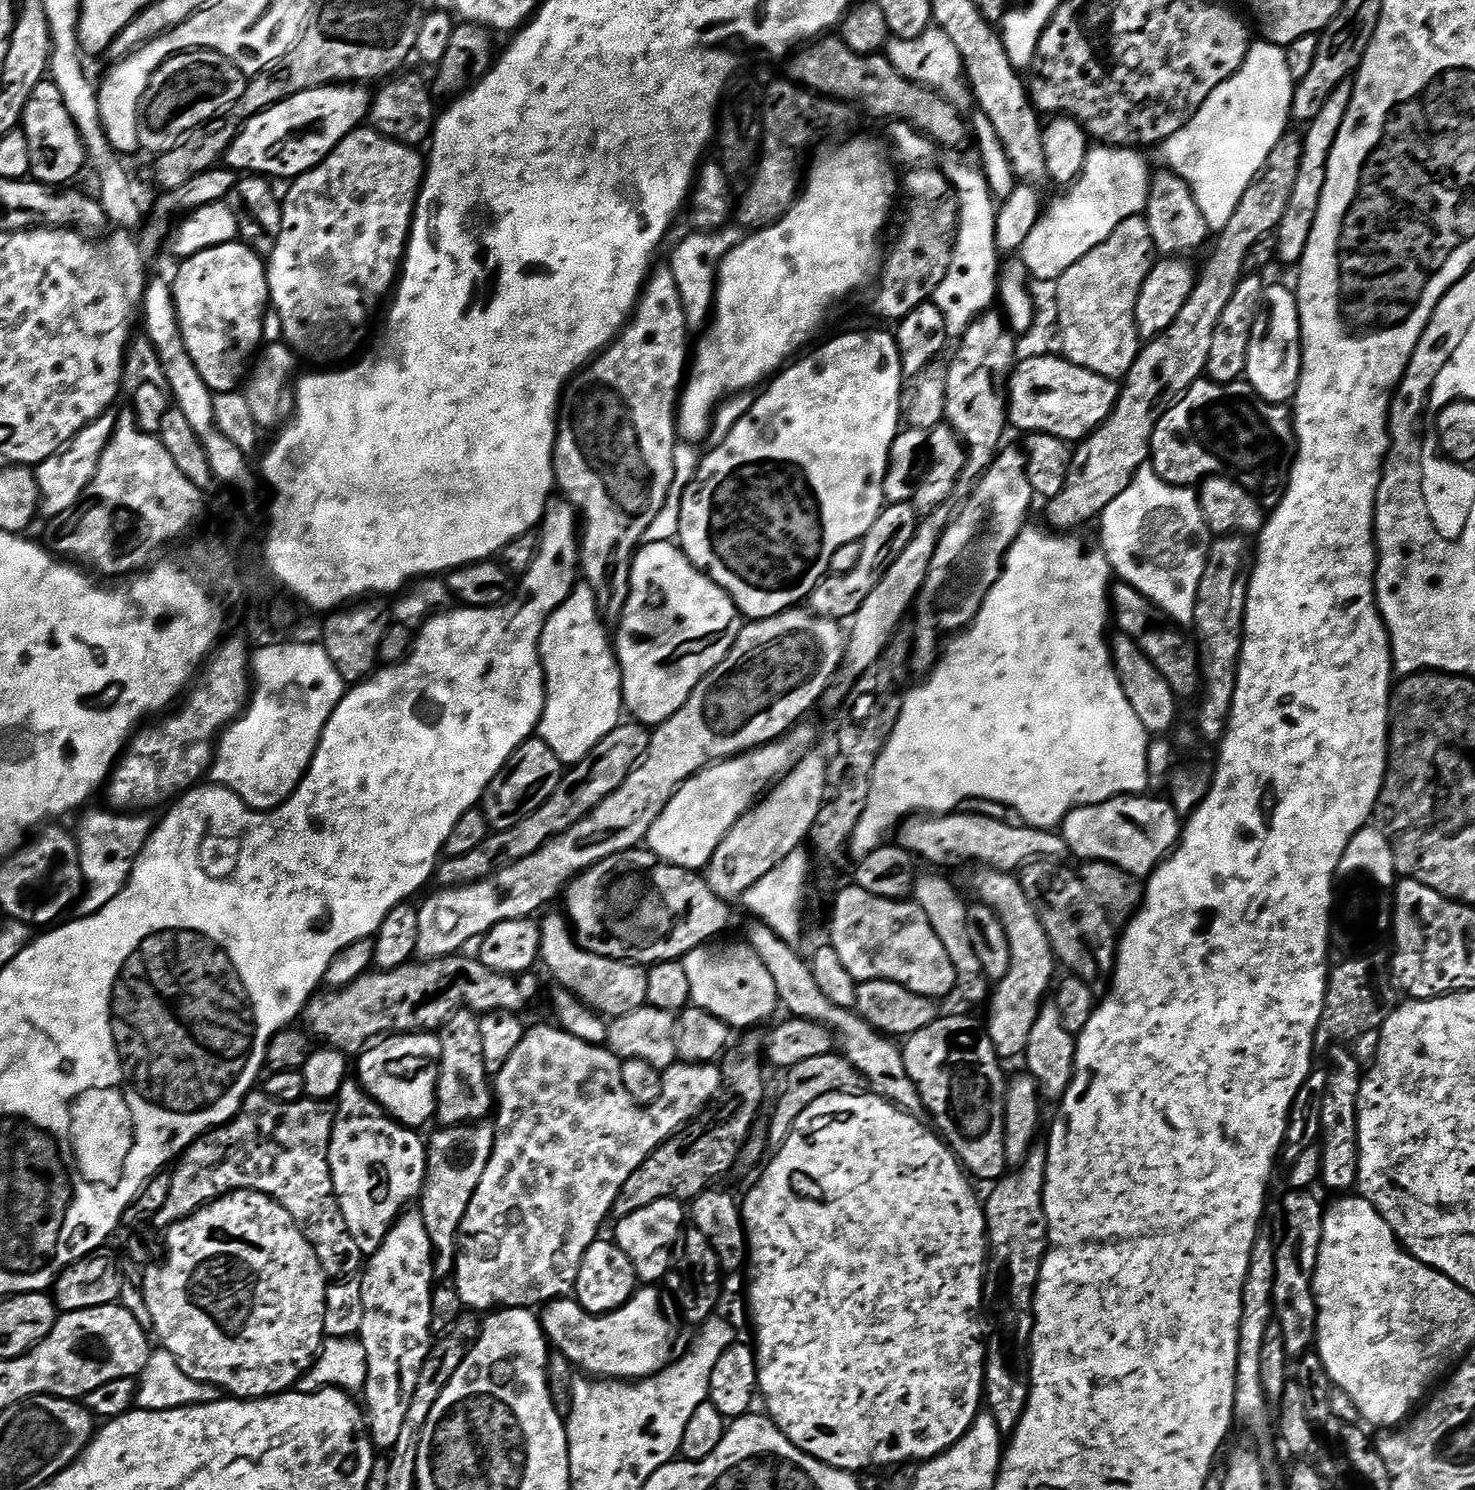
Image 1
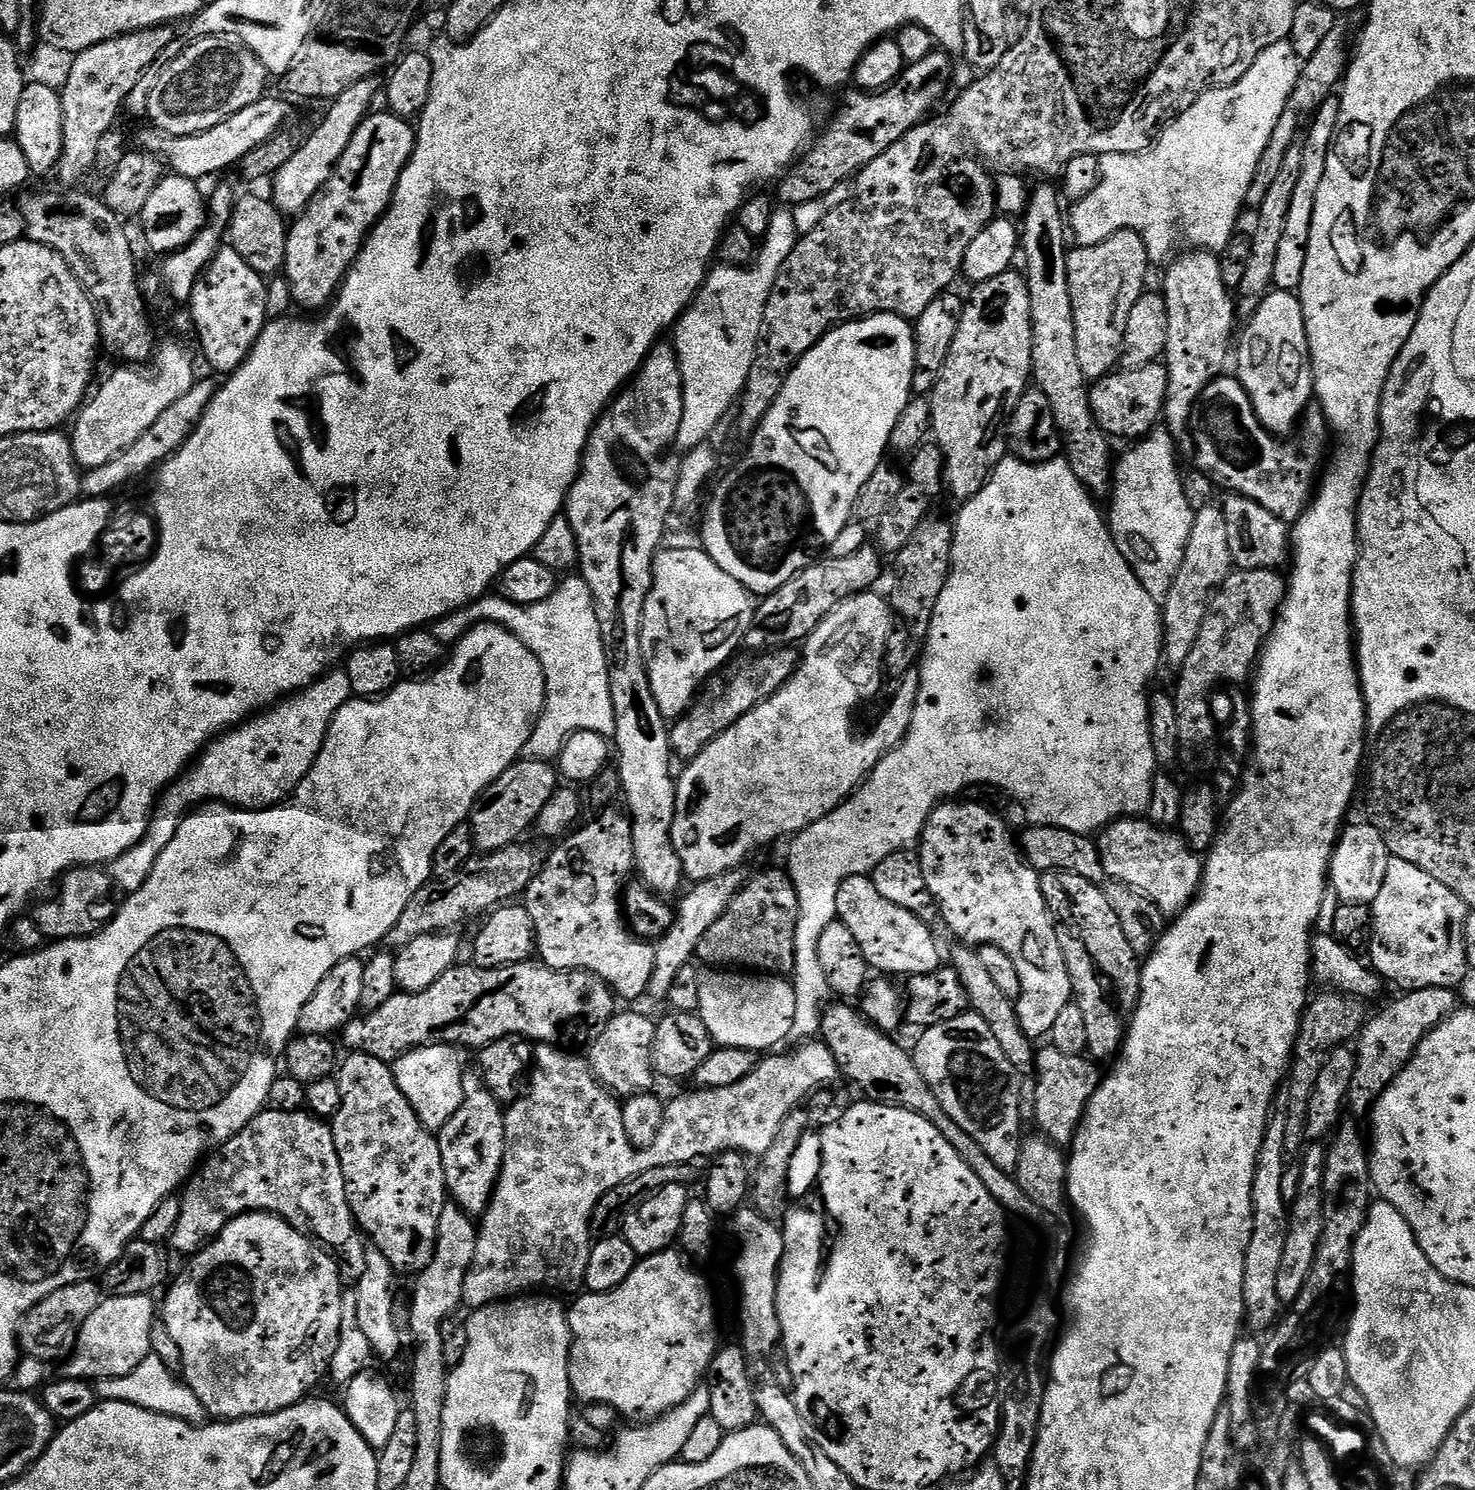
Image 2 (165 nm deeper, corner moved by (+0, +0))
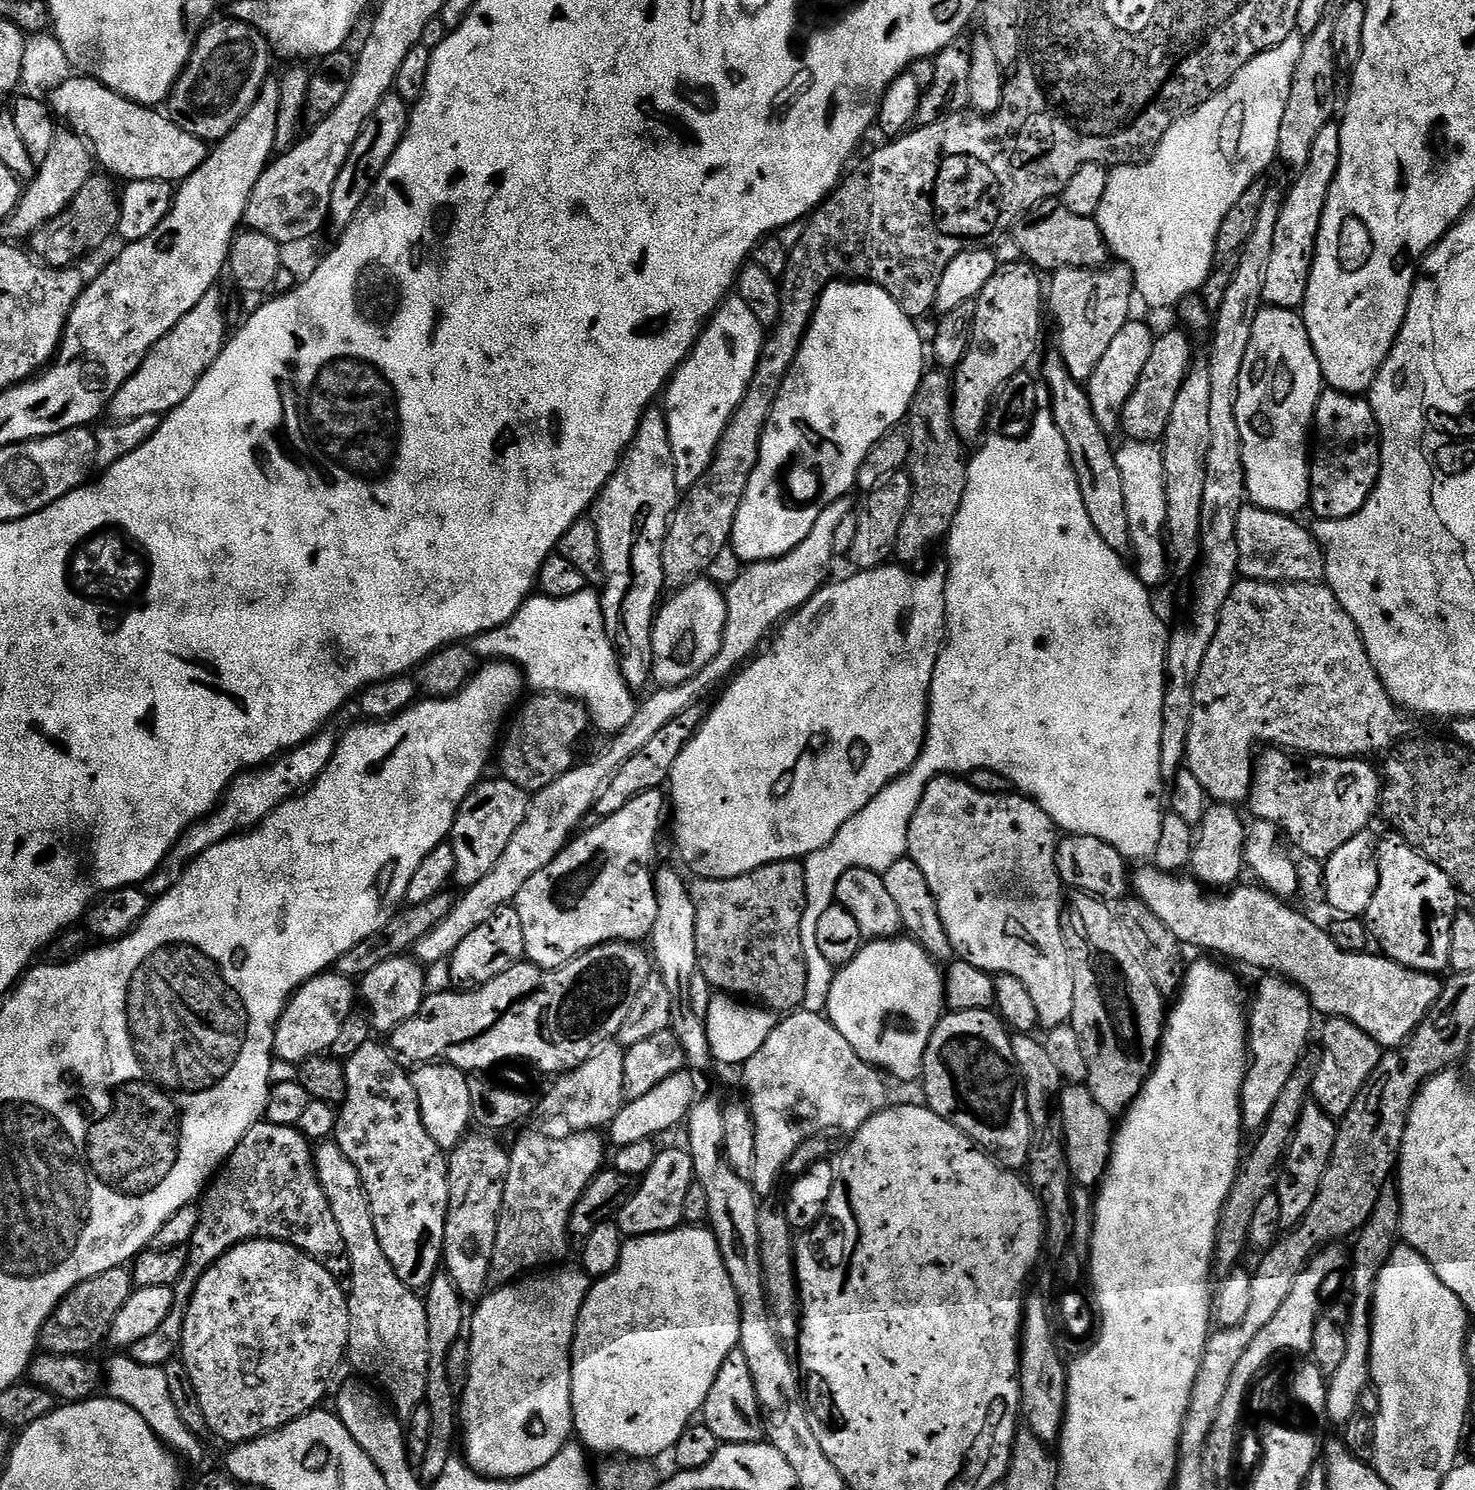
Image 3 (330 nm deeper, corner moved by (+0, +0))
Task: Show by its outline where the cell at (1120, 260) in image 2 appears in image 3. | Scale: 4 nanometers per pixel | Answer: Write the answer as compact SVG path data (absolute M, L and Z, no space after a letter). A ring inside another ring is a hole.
M1119 262L1102 268L1059 268L1051 273L1052 285L1046 288L1046 308L1052 311L1052 320L1056 323L1056 344L1058 355L1064 360L1064 365L1070 374L1081 382L1087 382L1094 374L1094 366L1102 362L1102 354L1110 347L1110 342L1126 326L1132 312L1132 296L1134 300L1134 285L1132 272Z

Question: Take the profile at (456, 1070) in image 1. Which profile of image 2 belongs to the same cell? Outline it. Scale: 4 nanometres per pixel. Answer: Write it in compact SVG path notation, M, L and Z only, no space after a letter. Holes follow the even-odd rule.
M469 1087L460 1109L448 1119L446 1126L438 1129L444 1187L460 1209L473 1218L483 1217L488 1209L488 1202L496 1189L496 1180L500 1176L500 1166L504 1163L502 1104L500 1108L495 1100L497 1097L487 1087L484 1088Z

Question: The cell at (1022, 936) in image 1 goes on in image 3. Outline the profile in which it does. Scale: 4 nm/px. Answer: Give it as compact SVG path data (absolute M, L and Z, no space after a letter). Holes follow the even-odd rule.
M956 774L947 776L936 776L930 782L930 786L926 786L926 794L922 794L922 802L918 802L918 810L914 810L914 818L908 827L908 850L906 853L907 859L916 863L918 870L922 870L922 874L926 874L926 882L930 885L930 894L934 894L934 902L938 902L938 914L942 914L942 926L946 926L946 934L950 938L950 946L953 953L956 954L972 954L968 952L980 952L979 959L982 961L983 967L993 974L1003 974L1018 978L1018 982L1022 982L1022 986L1026 986L1026 994L1030 994L1030 1002L1034 1002L1035 1008L1038 1010L1038 1018L1040 1019L1040 1028L1047 1030L1057 1028L1063 1024L1069 1023L1074 1010L1074 978L1072 977L1072 962L1067 944L1064 943L1064 925L1062 917L1064 915L1064 905L1066 903L1066 888L1060 879L1058 866L1056 865L1056 845L1058 843L1058 829L1055 822L1050 818L1050 814L1046 814L1046 810L1042 810L1034 800L1029 800L1023 794L1015 794L1016 796L999 796L996 792L979 792L972 784L967 784L967 779L961 778Z

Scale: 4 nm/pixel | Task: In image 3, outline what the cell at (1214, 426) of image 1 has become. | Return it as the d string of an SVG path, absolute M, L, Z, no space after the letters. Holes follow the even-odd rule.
M1325 387L1323 391L1320 393L1320 397L1318 398L1318 402L1316 403L1316 418L1314 421L1314 447L1310 452L1310 479L1312 481L1312 491L1310 493L1310 508L1311 511L1316 511L1315 514L1321 520L1327 520L1329 522L1333 520L1345 520L1346 518L1350 518L1354 514L1358 514L1362 510L1362 506L1366 506L1366 502L1370 498L1370 494L1374 490L1374 486L1378 482L1378 478L1380 477L1380 427L1378 426L1378 422L1376 421L1376 415L1374 414L1374 410L1372 409L1371 403L1363 395L1353 394L1351 392L1340 392L1336 388Z

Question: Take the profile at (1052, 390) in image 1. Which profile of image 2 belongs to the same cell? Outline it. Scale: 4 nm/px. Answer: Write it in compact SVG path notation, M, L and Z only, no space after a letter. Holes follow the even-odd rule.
M1157 362L1101 376L1088 388L1088 404L1092 407L1093 420L1109 437L1143 438L1159 425L1156 423L1161 423L1167 393L1168 369L1163 363Z

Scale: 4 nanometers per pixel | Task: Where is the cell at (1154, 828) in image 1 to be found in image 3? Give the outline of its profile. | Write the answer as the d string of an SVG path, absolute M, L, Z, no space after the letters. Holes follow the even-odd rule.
M1155 866L1137 868L1140 869L1137 872L1135 869L1130 876L1134 892L1136 888L1135 895L1164 923L1181 945L1193 944L1196 948L1205 948L1208 951L1205 953L1208 954L1221 952L1222 955L1233 956L1252 968L1261 968L1261 973L1275 974L1291 980L1308 995L1313 1013L1320 1015L1321 1012L1324 1018L1349 1020L1374 1043L1379 1044L1381 1049L1402 1047L1416 1033L1417 1026L1427 1020L1428 1011L1440 997L1442 984L1433 973L1407 968L1383 954L1368 956L1367 951L1344 952L1336 945L1327 927L1319 928L1310 917L1303 916L1298 909L1288 905L1291 903L1285 902L1263 886L1236 886L1227 894L1209 894L1205 885L1191 875L1164 872Z

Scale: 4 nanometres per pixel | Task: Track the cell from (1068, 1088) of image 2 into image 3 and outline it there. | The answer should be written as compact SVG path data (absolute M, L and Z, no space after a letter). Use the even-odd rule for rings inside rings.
M1068 1084L1060 1093L1060 1113L1064 1127L1064 1145L1066 1146L1066 1162L1070 1166L1073 1181L1081 1189L1092 1190L1103 1181L1108 1172L1108 1162L1112 1159L1112 1141L1114 1139L1114 1120L1094 1102L1091 1088L1084 1084Z

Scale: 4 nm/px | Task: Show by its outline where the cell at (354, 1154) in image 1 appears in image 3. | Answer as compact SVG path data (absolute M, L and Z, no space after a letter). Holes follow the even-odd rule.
M370 1042L347 1057L346 1098L338 1108L334 1143L354 1162L368 1195L374 1230L382 1254L390 1262L394 1274L409 1290L427 1289L428 1283L441 1271L444 1259L444 1231L448 1221L448 1156L445 1149L430 1138L422 1122L418 1094L411 1075L392 1057L383 1043Z

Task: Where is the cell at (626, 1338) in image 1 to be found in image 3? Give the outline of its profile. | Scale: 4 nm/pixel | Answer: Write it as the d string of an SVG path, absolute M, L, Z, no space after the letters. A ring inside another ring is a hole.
M681 1226L653 1236L625 1239L618 1266L609 1276L599 1277L586 1294L572 1339L572 1427L579 1443L592 1454L604 1452L600 1454L619 1454L621 1457L637 1460L657 1458L656 1456L662 1455L663 1452L664 1455L671 1453L678 1438L682 1438L682 1434L688 1429L688 1425L701 1415L706 1398L710 1394L710 1386L714 1386L714 1378L718 1378L718 1370L722 1370L722 1362L726 1362L728 1355L739 1343L740 1300L736 1296L736 1287L730 1282L730 1274L726 1270L711 1227Z

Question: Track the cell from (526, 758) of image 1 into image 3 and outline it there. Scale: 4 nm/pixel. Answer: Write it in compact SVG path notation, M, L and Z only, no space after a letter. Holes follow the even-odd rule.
M503 778L487 780L477 784L468 793L452 827L450 843L456 863L454 880L464 890L473 888L482 882L482 878L486 878L486 874L490 874L490 870L494 870L494 862L498 862L498 857L502 850L506 850L510 838L514 838L514 830L522 826L522 818L526 818L528 809L529 793Z

